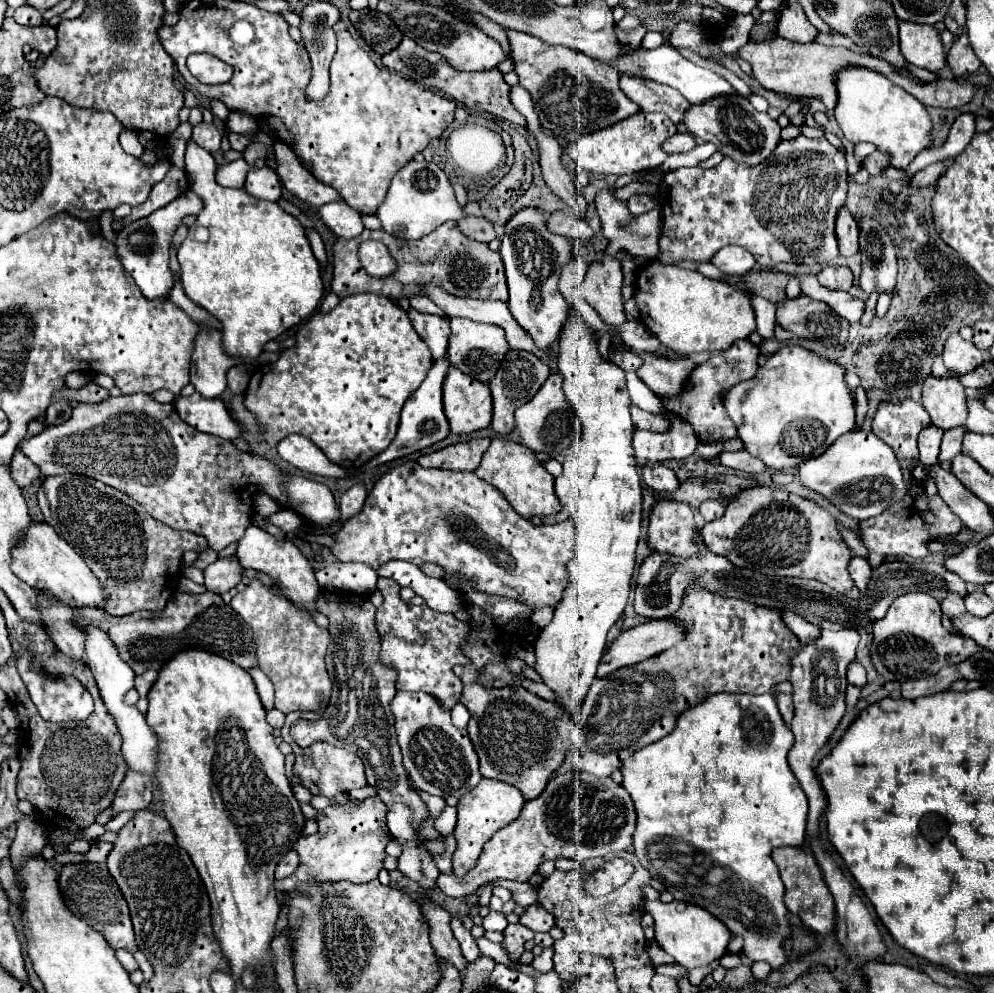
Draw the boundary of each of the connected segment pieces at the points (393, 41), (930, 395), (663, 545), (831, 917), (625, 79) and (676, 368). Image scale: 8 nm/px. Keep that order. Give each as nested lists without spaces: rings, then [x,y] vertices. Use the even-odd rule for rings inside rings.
[[[363,8],[363,10],[351,10],[349,20],[355,26],[355,30],[359,32],[359,36],[379,56],[391,52],[403,38],[401,30],[395,26],[395,22],[391,20],[389,14],[381,14],[377,10]]]
[[[929,374],[923,380],[921,404],[929,412],[931,422],[943,430],[965,424],[965,394],[957,378],[935,378]]]
[[[661,500],[655,510],[651,512],[651,522],[649,522],[649,548],[655,552],[673,552],[675,556],[695,556],[697,552],[705,550],[703,540],[695,540],[695,532],[691,532],[693,512],[689,504],[685,502],[667,502]]]
[[[791,848],[791,854],[773,854],[773,860],[781,872],[781,880],[785,884],[785,906],[791,914],[799,916],[801,922],[809,928],[813,928],[817,934],[825,936],[835,926],[835,904],[833,896],[823,882],[823,876],[819,872],[819,864],[813,854],[805,852],[803,848]]]
[[[621,76],[619,80],[621,90],[629,100],[633,100],[641,110],[647,112],[663,112],[667,114],[675,124],[683,122],[687,108],[691,104],[679,96],[673,88],[667,88],[665,84],[653,82],[653,80],[643,80],[643,78],[631,78],[631,76]]]
[[[631,348],[629,352],[643,360],[643,364],[637,368],[637,376],[657,396],[671,396],[679,392],[679,388],[683,388],[683,380],[687,378],[687,372],[695,368],[691,358],[667,358],[635,348]]]

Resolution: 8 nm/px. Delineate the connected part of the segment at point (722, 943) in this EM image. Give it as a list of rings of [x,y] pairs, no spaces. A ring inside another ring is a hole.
[[[655,900],[655,902],[647,902],[647,912],[655,920],[655,940],[659,942],[659,946],[687,970],[693,970],[697,966],[707,966],[727,952],[731,932],[729,928],[723,926],[719,918],[715,918],[705,908],[677,900],[669,904]]]

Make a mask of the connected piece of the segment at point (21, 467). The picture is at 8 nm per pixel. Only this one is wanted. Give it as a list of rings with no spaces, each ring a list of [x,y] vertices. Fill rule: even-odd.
[[[17,450],[17,454],[11,460],[11,476],[13,476],[13,482],[21,490],[25,490],[33,482],[37,482],[39,468],[35,468],[35,464],[31,464],[31,460],[27,460],[27,456],[23,456],[23,452]]]

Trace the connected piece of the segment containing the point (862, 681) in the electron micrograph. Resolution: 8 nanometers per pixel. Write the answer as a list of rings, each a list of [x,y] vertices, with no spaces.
[[[859,662],[849,664],[849,670],[847,670],[847,680],[849,680],[849,684],[855,684],[855,686],[863,688],[863,686],[867,684],[867,678],[865,678],[865,668],[863,668]]]

